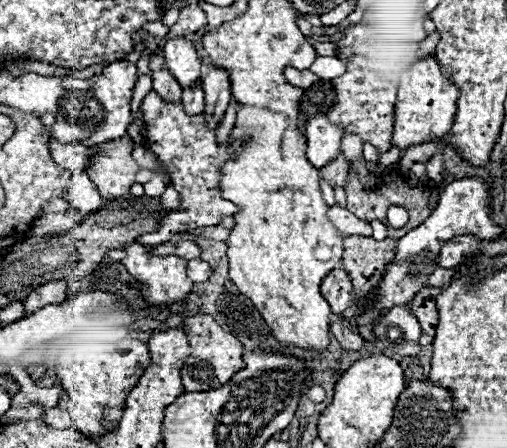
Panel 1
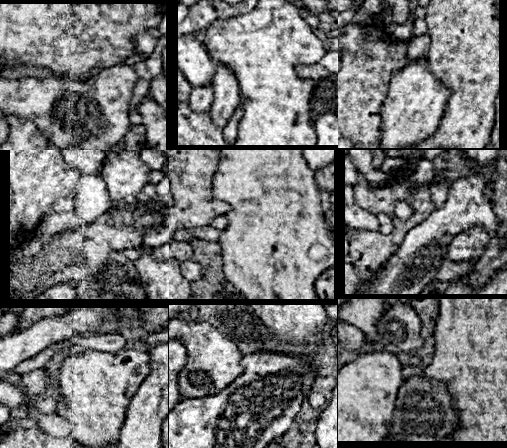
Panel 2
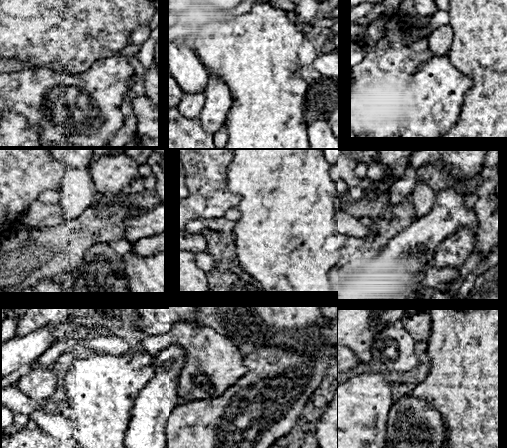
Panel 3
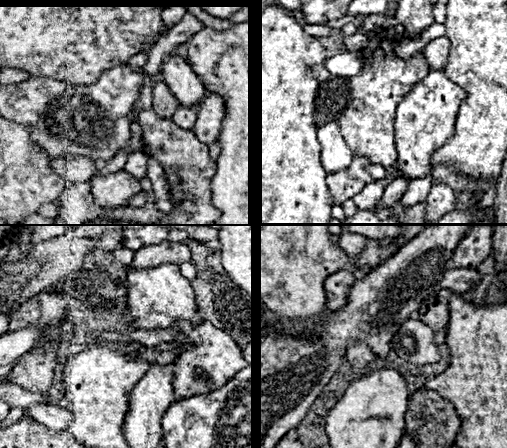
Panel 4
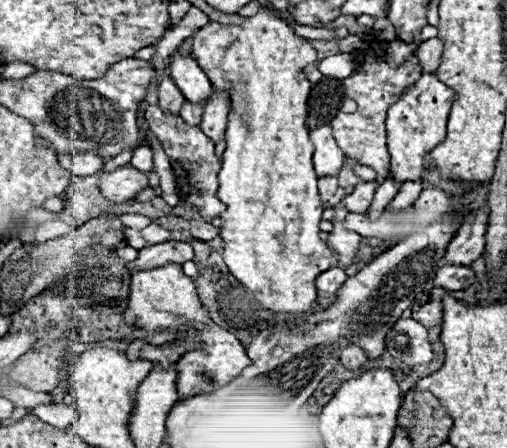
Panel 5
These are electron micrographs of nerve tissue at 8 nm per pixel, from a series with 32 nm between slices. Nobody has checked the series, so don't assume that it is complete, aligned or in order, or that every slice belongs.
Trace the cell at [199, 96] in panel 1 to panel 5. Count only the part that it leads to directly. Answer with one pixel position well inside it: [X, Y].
[192, 115]

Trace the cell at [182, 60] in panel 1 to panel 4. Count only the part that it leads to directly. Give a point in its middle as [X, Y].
[178, 76]

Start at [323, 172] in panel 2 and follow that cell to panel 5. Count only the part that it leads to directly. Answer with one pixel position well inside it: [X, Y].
[330, 193]

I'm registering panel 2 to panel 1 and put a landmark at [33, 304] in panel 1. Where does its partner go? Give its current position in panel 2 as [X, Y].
[32, 313]

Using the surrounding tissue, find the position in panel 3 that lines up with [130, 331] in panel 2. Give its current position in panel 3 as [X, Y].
[133, 332]

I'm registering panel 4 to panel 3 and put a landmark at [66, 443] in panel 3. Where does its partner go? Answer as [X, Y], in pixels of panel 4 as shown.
[61, 434]

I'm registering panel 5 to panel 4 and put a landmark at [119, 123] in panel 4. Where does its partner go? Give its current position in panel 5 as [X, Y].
[125, 117]

